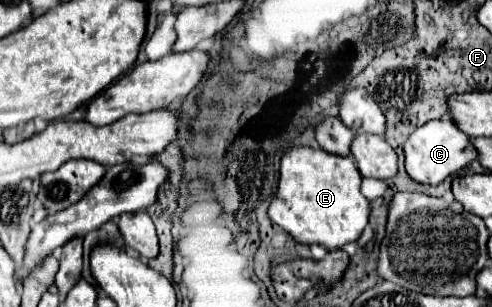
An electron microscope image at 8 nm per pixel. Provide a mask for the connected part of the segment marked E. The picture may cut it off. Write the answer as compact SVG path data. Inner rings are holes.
M291 147L281 159L277 195L269 217L297 243L323 245L329 251L343 249L361 237L369 223L369 201L361 193L361 173L353 157L331 155L319 147Z

